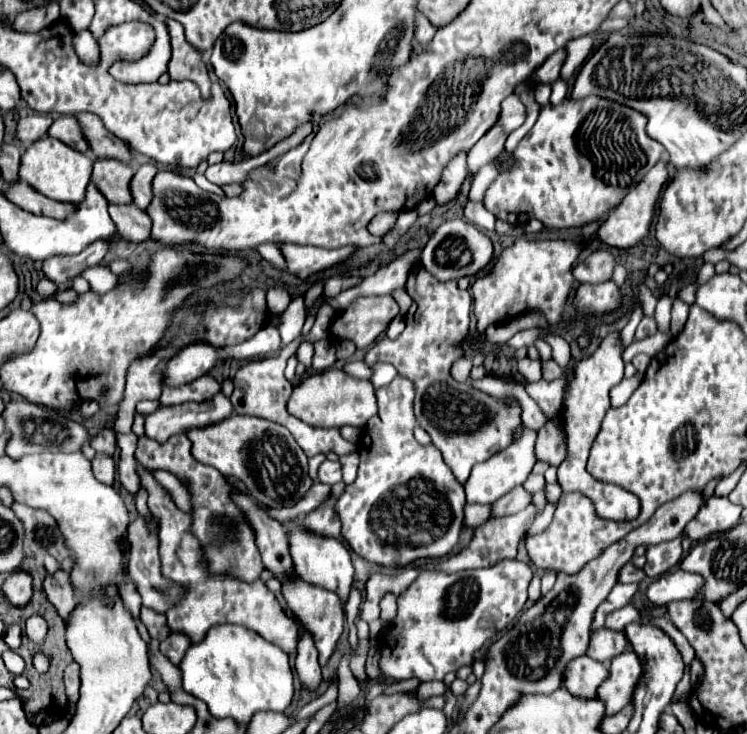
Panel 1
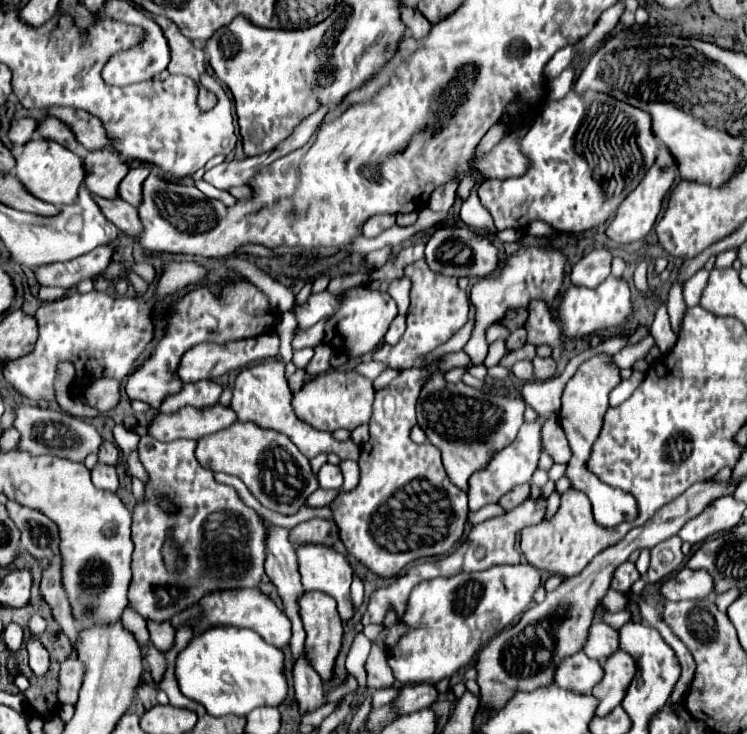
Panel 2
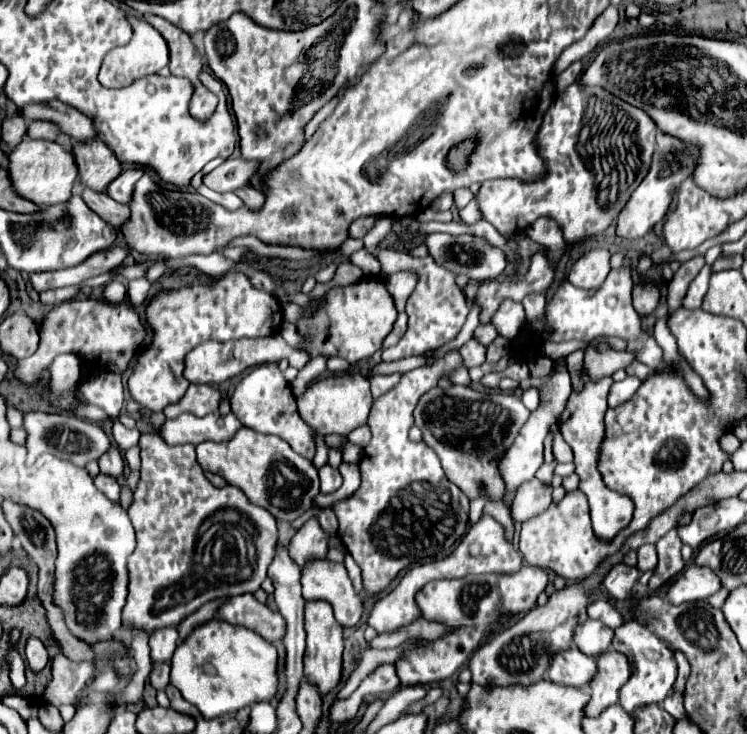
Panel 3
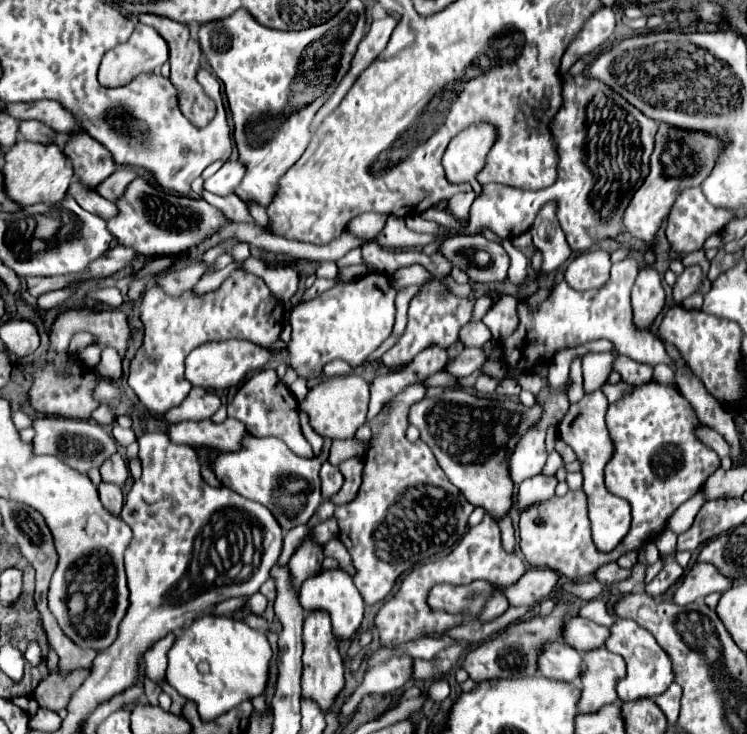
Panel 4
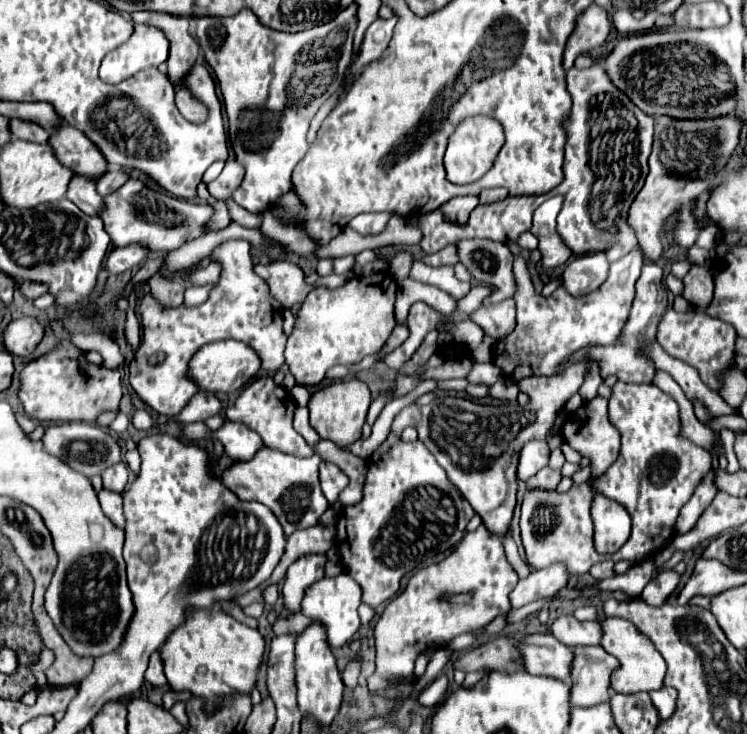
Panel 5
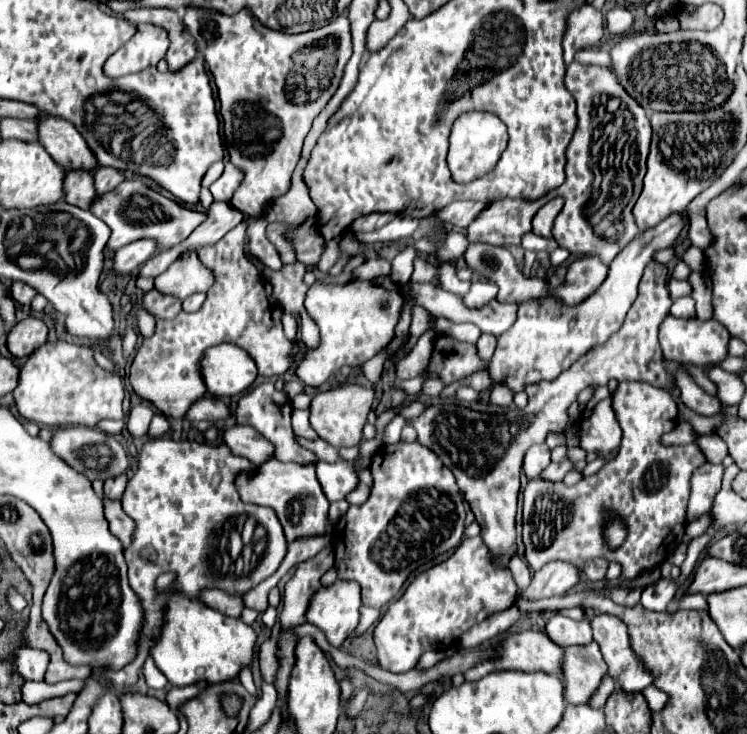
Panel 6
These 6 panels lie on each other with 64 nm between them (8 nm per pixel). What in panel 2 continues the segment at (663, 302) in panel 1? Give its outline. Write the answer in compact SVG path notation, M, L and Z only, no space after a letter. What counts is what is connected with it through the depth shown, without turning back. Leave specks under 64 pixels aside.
M660 304L660 306L658 306L656 316L654 316L654 322L652 322L652 326L650 326L650 332L652 332L652 336L656 338L660 352L666 354L666 350L672 350L672 344L676 342L676 334L674 334L672 328L670 328L666 304Z

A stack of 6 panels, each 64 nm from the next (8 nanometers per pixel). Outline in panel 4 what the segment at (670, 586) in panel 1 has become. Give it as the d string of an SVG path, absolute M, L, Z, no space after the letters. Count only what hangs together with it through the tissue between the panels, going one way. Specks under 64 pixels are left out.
M696 562L680 580L680 586L674 592L676 604L690 604L694 600L706 598L714 592L724 592L730 588L730 580L720 574L716 566L710 566L706 562Z

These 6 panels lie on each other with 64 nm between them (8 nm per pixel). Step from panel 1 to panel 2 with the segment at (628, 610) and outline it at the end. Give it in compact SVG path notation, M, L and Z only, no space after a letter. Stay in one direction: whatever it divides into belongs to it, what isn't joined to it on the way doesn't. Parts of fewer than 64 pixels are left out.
M620 610L620 612L604 612L602 614L602 620L612 626L614 630L622 628L626 622L630 622L630 612L628 610Z

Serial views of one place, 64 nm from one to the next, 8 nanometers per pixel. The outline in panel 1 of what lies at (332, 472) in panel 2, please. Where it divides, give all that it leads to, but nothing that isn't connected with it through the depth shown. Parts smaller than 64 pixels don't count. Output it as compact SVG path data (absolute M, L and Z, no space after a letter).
M324 460L320 470L318 470L318 480L332 486L334 482L340 482L342 480L342 472L340 472L340 462L330 462L330 460Z

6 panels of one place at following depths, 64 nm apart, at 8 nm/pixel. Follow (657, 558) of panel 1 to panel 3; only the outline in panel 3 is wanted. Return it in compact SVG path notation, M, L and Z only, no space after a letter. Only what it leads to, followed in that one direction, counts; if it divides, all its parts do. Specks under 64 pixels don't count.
M672 530L670 534L666 534L664 538L660 538L656 542L658 564L648 582L650 590L658 590L664 582L668 582L672 576L676 576L678 572L684 570L684 560L682 560L680 548L682 548L682 542L680 542L676 530Z

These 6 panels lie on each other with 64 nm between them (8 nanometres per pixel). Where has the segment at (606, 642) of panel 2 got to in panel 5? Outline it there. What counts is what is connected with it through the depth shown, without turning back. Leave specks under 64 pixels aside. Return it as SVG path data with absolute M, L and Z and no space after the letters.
M560 616L552 622L550 632L566 646L598 646L602 638L600 622L580 622L574 616Z

